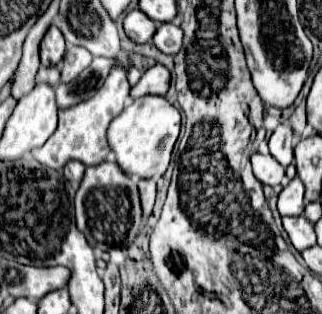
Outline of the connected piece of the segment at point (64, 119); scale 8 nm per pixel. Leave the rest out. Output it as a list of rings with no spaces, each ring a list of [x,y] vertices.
[[[122,66],[112,68],[110,76],[106,78],[104,86],[88,100],[58,110],[58,128],[48,138],[48,142],[42,148],[34,148],[30,154],[44,166],[52,166],[54,170],[60,170],[68,160],[80,160],[86,166],[94,166],[104,162],[104,158],[110,152],[110,146],[106,142],[106,128],[108,124],[124,110],[124,104],[128,100],[130,84],[126,80],[126,70]]]

